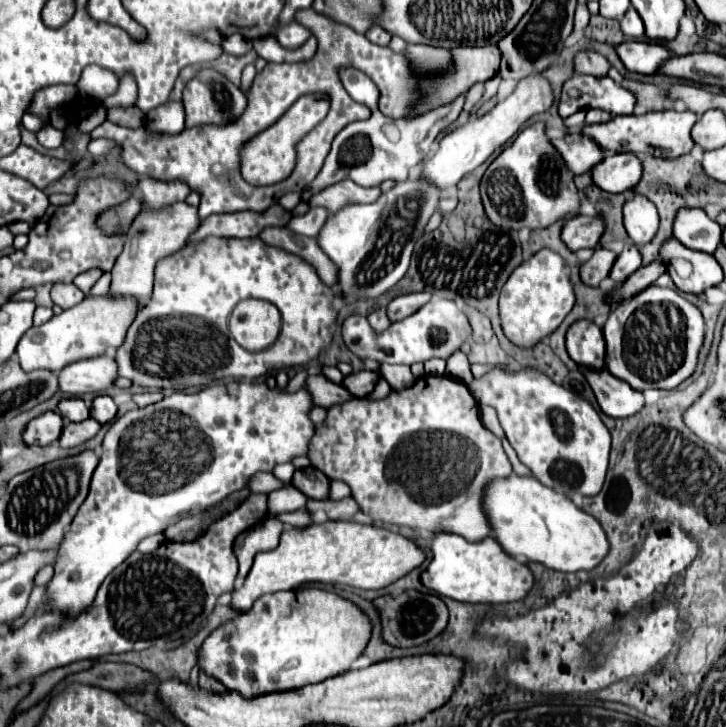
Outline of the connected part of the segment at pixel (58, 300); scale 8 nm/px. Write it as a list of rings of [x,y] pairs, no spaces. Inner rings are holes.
[[[56,283],[56,285],[52,285],[52,291],[50,291],[50,295],[52,295],[52,301],[54,301],[54,305],[58,305],[58,307],[62,307],[62,309],[70,309],[70,307],[74,307],[74,305],[78,305],[86,295],[76,287],[76,285],[72,285],[72,283]]]

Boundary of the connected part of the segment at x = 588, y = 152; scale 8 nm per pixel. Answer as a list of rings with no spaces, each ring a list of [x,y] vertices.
[[[570,133],[562,139],[554,139],[552,145],[556,145],[556,151],[564,157],[564,163],[576,175],[588,173],[592,165],[602,161],[602,149],[582,133]]]

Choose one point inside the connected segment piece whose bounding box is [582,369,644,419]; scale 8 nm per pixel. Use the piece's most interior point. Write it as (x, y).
(617, 399)

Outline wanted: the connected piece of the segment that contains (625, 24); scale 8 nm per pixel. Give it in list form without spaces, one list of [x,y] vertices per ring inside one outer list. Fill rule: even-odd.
[[[630,7],[626,11],[626,15],[620,21],[620,27],[622,27],[624,35],[630,35],[634,39],[638,39],[638,37],[644,35],[644,23],[642,23],[642,19],[640,19],[640,15],[638,15],[638,11],[634,7]]]

